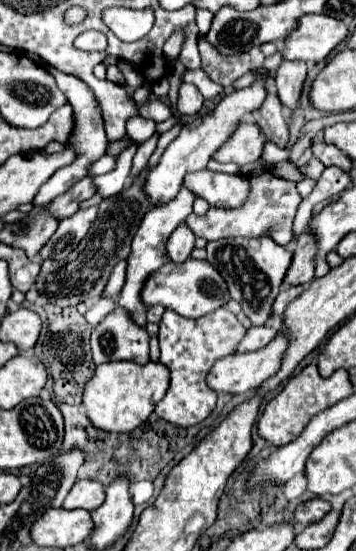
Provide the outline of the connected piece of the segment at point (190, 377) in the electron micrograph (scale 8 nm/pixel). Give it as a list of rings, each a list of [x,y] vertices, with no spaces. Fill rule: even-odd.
[[[224,307],[200,319],[186,319],[166,309],[158,333],[160,351],[162,351],[160,363],[166,365],[172,379],[164,399],[156,405],[156,415],[166,419],[168,423],[176,423],[182,427],[204,421],[210,415],[210,411],[216,407],[216,393],[206,385],[206,375],[220,357],[234,353],[234,347],[244,337],[244,333],[246,329]]]

